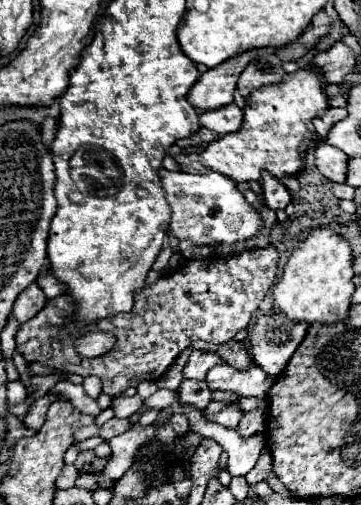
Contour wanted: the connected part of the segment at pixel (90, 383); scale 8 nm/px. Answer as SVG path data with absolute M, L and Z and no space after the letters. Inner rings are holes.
M87 377L87 379L83 381L83 389L85 389L85 393L87 393L89 397L97 399L97 397L101 395L101 381L99 381L97 377Z

